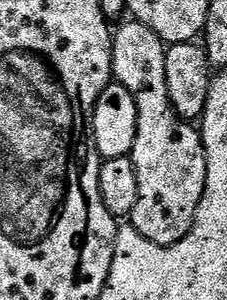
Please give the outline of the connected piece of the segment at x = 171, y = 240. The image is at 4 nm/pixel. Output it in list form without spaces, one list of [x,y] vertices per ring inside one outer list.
[[[127,20],[120,30],[116,29],[111,43],[111,69],[118,85],[129,88],[137,104],[137,140],[129,155],[137,172],[137,204],[129,215],[130,225],[137,228],[140,239],[144,242],[177,244],[193,228],[201,196],[205,192],[207,179],[207,157],[203,147],[203,135],[195,130],[190,121],[180,118],[169,100],[169,88],[165,84],[165,56],[167,46],[145,24]]]

